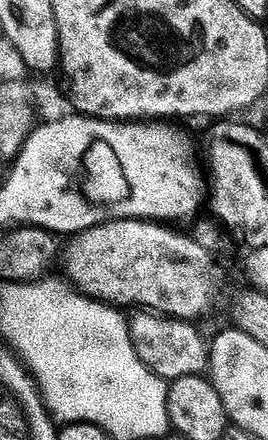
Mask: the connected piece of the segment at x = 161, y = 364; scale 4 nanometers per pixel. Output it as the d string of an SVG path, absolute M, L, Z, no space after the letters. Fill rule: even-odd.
M141 310L131 322L134 344L143 363L160 380L172 382L188 376L200 376L209 367L210 341L205 340L196 323L177 320L152 310Z

